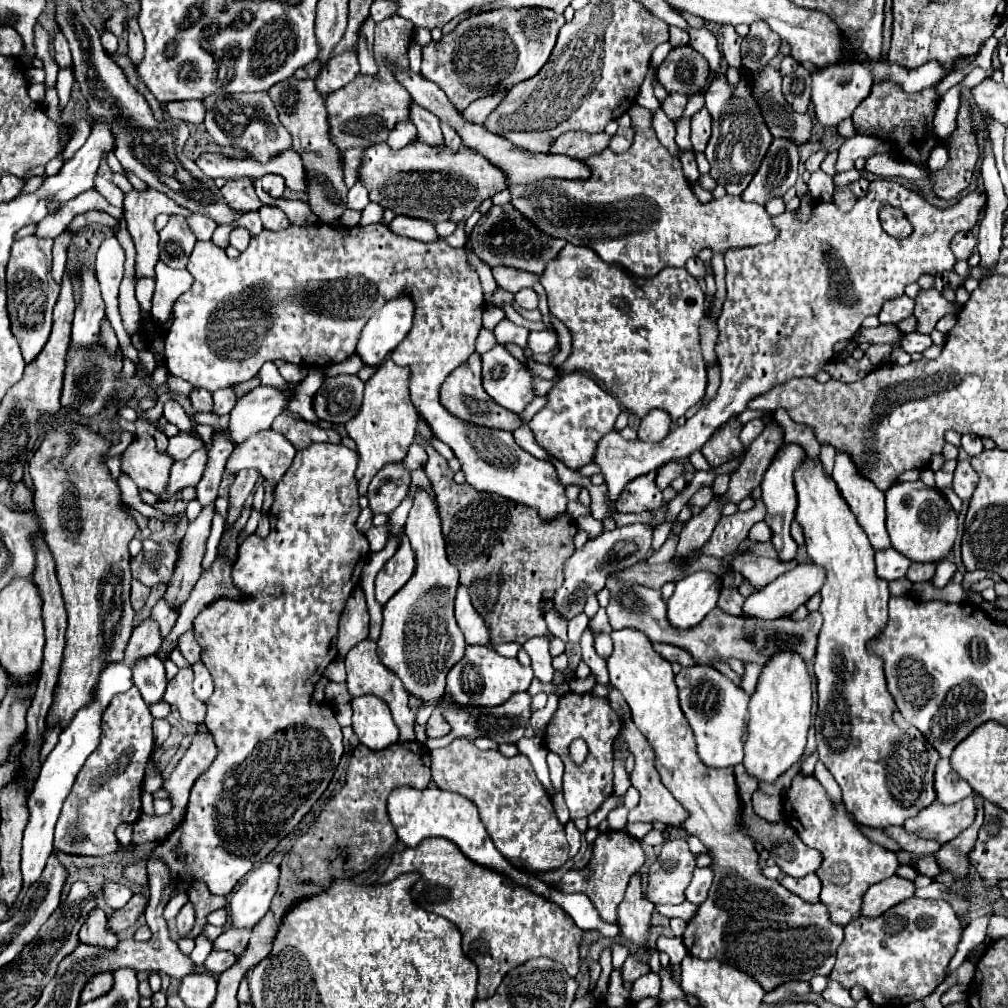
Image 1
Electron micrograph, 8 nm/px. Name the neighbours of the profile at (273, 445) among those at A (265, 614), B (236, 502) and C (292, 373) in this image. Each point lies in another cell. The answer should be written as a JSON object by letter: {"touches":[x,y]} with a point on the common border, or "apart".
{"A":{"touches":[288,468]},"B":{"touches":[249,468]},"C":"apart"}

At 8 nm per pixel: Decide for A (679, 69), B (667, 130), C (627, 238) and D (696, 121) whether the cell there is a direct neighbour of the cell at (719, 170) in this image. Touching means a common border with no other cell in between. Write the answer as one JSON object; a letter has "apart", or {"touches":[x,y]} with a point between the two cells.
{"A":{"touches":[707,85]},"B":"apart","C":{"touches":[733,194]},"D":{"touches":[711,126]}}

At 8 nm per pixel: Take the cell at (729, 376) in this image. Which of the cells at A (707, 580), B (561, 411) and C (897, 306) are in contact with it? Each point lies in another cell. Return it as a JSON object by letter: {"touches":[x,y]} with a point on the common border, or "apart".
{"A":"apart","B":{"touches":[597,443]},"C":{"touches":[888,300]}}

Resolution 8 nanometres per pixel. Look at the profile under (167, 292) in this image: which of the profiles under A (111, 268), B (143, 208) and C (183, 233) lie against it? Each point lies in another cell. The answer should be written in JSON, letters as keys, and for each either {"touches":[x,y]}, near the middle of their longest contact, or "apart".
{"A":"apart","B":{"touches":[154,268]},"C":{"touches":[171,266]}}

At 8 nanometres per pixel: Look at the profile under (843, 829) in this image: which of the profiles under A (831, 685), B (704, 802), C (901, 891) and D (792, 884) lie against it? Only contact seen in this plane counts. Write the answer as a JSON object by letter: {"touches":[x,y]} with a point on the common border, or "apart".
{"A":{"touches":[845,807]},"B":{"touches":[828,915]},"C":{"touches":[869,887]},"D":{"touches":[820,886]}}

